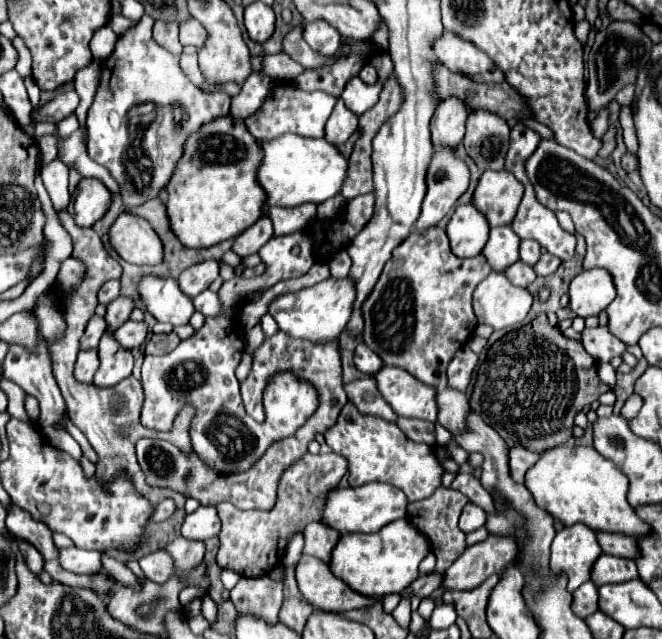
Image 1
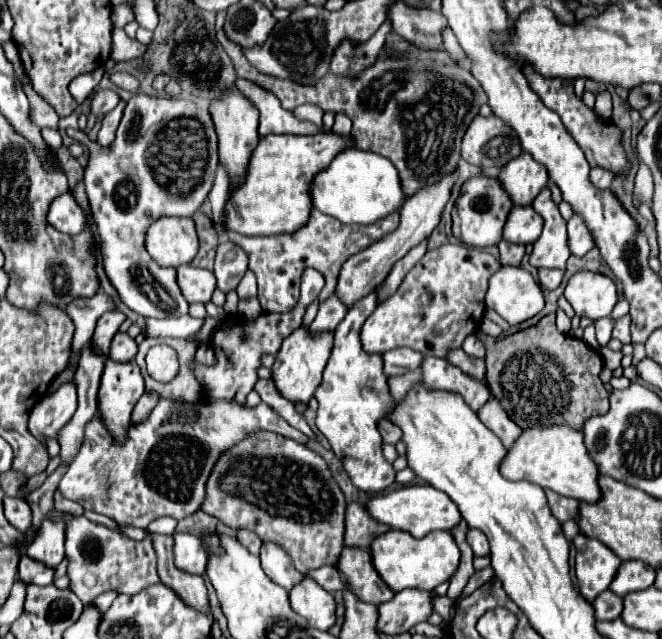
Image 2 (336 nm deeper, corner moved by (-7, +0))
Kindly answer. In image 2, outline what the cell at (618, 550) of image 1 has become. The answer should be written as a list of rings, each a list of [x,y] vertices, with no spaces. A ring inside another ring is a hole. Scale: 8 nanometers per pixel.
[[[546,491],[546,497],[548,497],[548,505],[554,513],[554,517],[558,521],[568,521],[568,519],[578,519],[580,517],[580,511],[578,511],[578,501],[574,499],[568,499],[568,497],[562,497],[558,493],[552,493],[552,491]]]

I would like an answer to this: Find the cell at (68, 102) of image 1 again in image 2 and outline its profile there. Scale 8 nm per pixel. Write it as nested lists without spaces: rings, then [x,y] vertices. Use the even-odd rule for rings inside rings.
[[[112,89],[106,91],[96,91],[92,97],[92,105],[90,105],[90,113],[94,113],[96,117],[104,117],[106,113],[110,113],[116,105],[118,105],[120,97],[118,93],[114,93]]]

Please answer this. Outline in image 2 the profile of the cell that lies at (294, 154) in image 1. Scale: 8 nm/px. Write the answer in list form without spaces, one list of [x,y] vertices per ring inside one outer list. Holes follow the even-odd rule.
[[[346,147],[332,159],[332,163],[326,169],[316,173],[310,185],[310,197],[314,209],[320,209],[322,213],[336,217],[340,223],[358,225],[370,225],[390,215],[392,211],[400,209],[404,199],[398,171],[392,165],[392,161],[378,153],[362,151],[356,147]]]

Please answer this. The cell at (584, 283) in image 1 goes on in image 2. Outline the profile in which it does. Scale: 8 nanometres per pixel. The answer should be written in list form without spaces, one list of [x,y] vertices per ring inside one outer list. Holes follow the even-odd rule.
[[[578,271],[570,277],[564,297],[570,301],[578,317],[588,317],[592,321],[608,317],[618,301],[616,283],[592,271]]]

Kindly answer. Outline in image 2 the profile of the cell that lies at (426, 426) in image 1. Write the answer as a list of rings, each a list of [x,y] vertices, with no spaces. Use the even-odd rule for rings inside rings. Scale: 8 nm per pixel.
[[[384,417],[384,419],[378,423],[378,429],[380,429],[380,433],[382,433],[384,443],[396,445],[396,443],[402,439],[402,429],[400,429],[398,425],[394,425],[388,417]]]

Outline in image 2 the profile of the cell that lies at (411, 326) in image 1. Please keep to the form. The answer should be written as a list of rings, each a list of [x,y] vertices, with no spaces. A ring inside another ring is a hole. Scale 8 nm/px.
[[[448,243],[448,245],[442,245],[440,249],[426,251],[426,255],[408,271],[408,275],[404,277],[396,293],[388,297],[386,301],[382,301],[376,307],[376,311],[366,319],[362,327],[362,335],[360,335],[364,351],[382,355],[396,347],[410,347],[414,351],[420,351],[422,355],[434,355],[434,357],[446,359],[446,355],[452,349],[458,349],[468,335],[478,331],[484,319],[484,311],[486,311],[484,295],[488,289],[488,279],[500,267],[502,265],[494,255],[476,247],[466,247],[462,243],[458,245]]]

